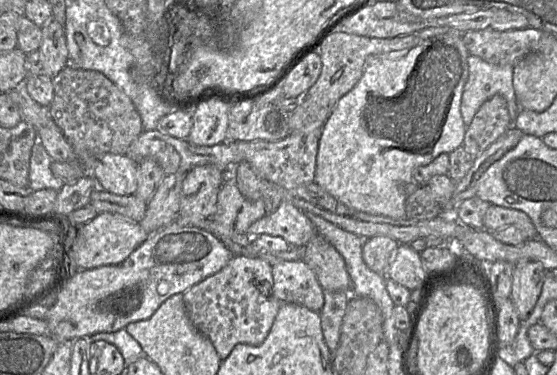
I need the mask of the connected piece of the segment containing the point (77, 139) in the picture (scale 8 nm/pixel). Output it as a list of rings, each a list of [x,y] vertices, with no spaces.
[[[66,66],[53,78],[53,85],[49,114],[77,156],[76,162],[53,161],[51,164],[51,171],[64,185],[90,175],[90,165],[102,155],[126,155],[130,144],[144,131],[131,99],[101,72]]]

